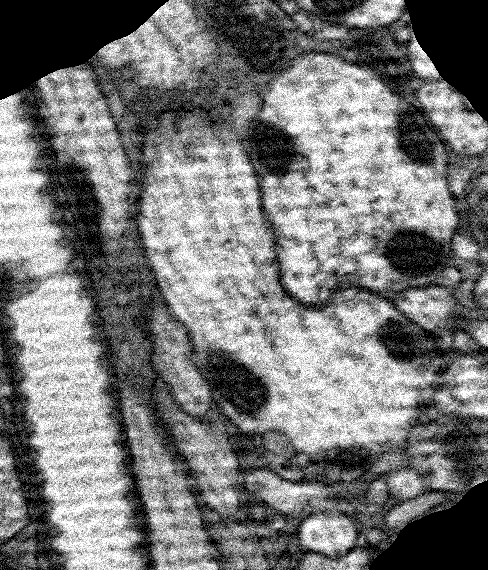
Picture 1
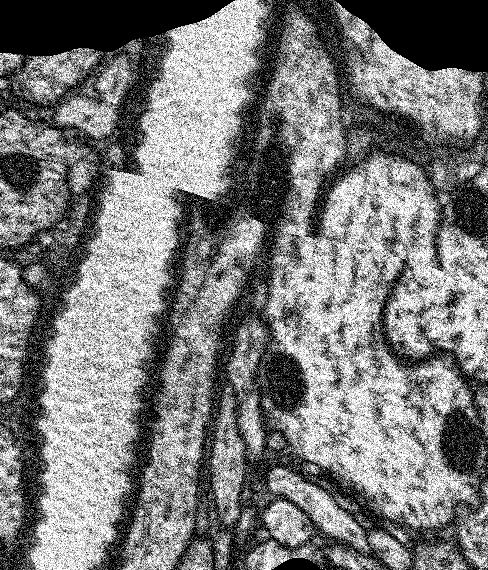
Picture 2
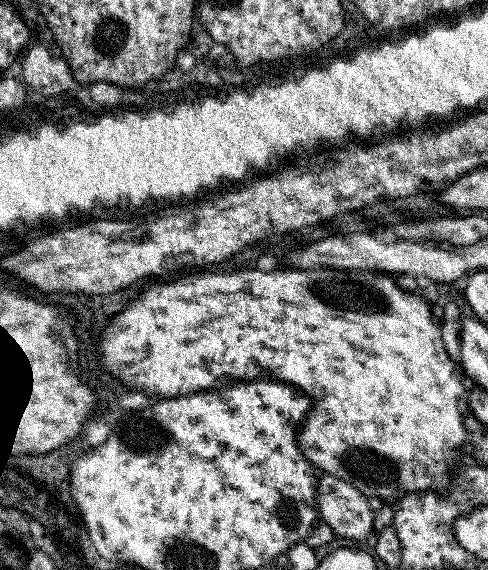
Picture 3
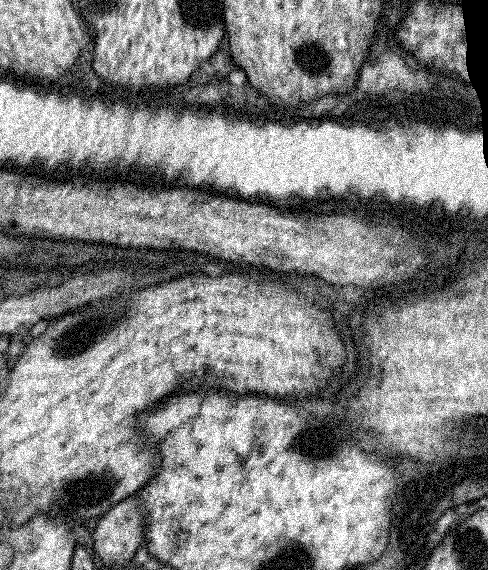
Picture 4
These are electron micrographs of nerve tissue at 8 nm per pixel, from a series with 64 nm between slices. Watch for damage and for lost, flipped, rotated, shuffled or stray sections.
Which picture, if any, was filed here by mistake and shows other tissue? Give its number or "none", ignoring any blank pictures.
none

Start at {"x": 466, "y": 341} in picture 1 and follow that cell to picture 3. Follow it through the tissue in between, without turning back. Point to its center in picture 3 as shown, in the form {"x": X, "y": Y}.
{"x": 385, "y": 518}

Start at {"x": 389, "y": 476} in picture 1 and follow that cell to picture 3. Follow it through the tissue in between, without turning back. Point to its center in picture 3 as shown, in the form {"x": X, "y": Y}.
{"x": 484, "y": 407}

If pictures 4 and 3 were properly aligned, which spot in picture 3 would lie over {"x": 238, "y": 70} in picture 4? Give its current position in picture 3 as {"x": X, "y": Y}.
{"x": 184, "y": 53}

